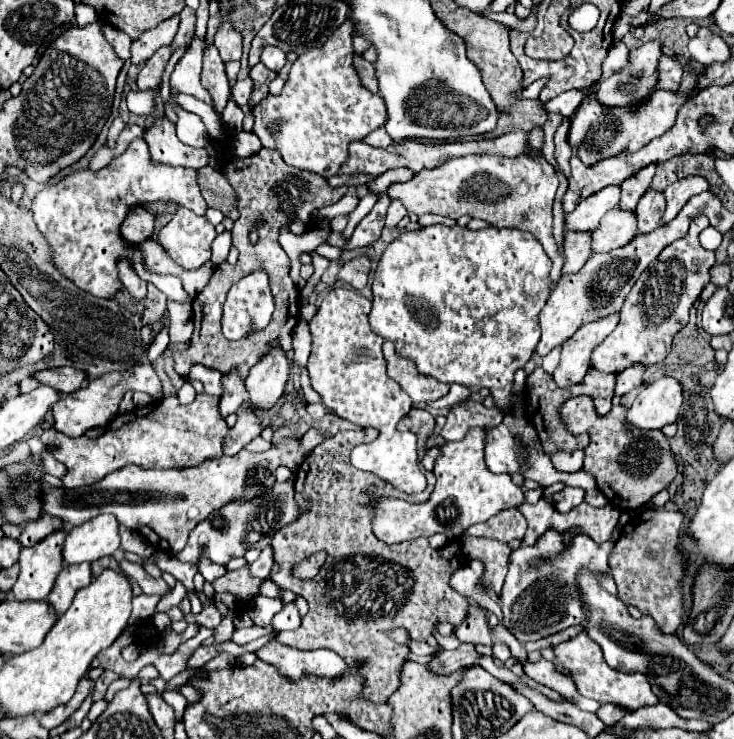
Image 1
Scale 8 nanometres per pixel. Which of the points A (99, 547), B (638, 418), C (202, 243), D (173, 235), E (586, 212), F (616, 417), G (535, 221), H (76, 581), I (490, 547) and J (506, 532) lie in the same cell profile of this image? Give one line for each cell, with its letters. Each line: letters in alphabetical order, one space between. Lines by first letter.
A
B
C D
E
F
G
H
I
J

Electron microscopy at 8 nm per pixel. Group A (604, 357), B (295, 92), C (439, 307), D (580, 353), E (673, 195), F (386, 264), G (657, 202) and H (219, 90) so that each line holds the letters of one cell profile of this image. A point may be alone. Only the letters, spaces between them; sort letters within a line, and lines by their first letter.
A
B
C F
D
E
G
H

